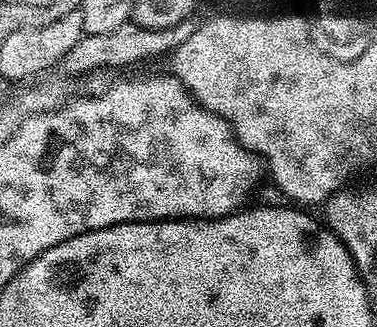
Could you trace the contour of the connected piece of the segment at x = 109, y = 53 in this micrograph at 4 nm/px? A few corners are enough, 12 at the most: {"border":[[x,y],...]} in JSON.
{"border":[[129,21],[85,34],[63,70],[130,67],[175,51],[197,26],[142,29]]}

